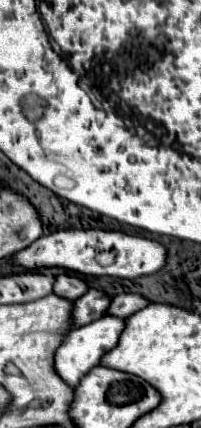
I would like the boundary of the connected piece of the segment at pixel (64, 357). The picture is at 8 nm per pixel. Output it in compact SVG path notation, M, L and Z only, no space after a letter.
M103 315L101 319L89 323L89 325L83 325L83 327L77 327L73 331L73 335L69 335L65 339L65 345L61 347L61 351L55 353L55 369L57 373L63 377L63 381L67 381L69 385L75 385L97 365L101 365L101 359L103 355L109 351L109 349L115 349L119 339L121 339L121 333L125 331L125 325L127 325L127 319L125 317L113 317L113 315Z

